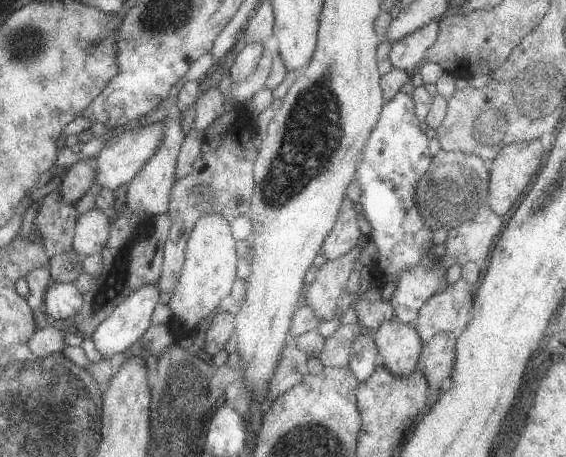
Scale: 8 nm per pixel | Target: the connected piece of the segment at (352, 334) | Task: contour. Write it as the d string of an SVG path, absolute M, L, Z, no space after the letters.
M337 325L337 329L325 339L323 349L315 355L323 367L343 369L349 363L349 349L359 333L359 325Z

